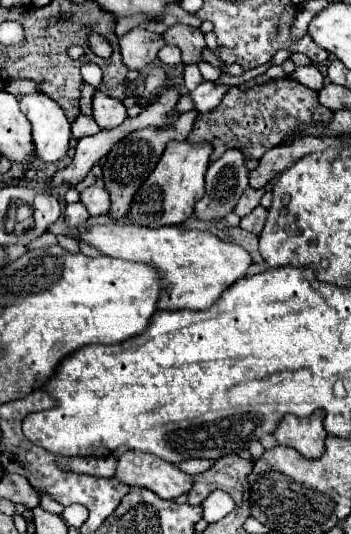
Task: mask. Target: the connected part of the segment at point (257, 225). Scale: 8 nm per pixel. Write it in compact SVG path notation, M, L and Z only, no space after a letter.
M256 207L250 215L242 217L240 221L240 227L246 229L246 231L252 231L252 233L260 233L262 227L264 227L264 219L266 219L266 209L264 207Z

